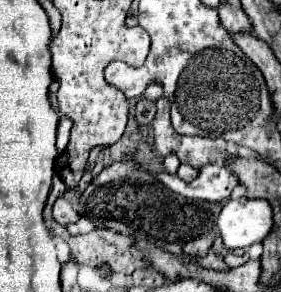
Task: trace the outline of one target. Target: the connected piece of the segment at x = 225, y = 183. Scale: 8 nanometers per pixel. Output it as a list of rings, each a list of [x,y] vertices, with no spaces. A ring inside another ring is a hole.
[[[205,165],[199,169],[199,175],[189,183],[169,173],[159,173],[157,179],[167,189],[175,191],[177,195],[183,195],[193,201],[199,199],[199,201],[209,201],[209,203],[217,203],[223,197],[227,199],[231,191],[239,185],[235,175],[225,165]]]

